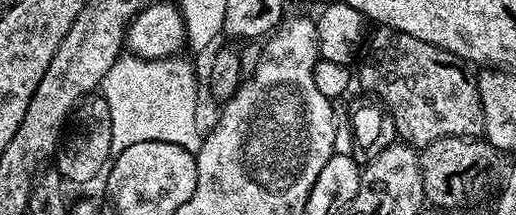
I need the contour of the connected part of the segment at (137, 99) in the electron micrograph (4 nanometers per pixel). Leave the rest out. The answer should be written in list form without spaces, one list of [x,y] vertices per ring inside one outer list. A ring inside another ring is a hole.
[[[124,54],[114,62],[114,66],[110,66],[110,70],[106,70],[106,78],[100,84],[99,91],[109,106],[111,155],[115,156],[137,142],[148,141],[170,142],[190,153],[199,152],[203,135],[196,126],[196,72],[180,59],[145,60],[143,56]]]

